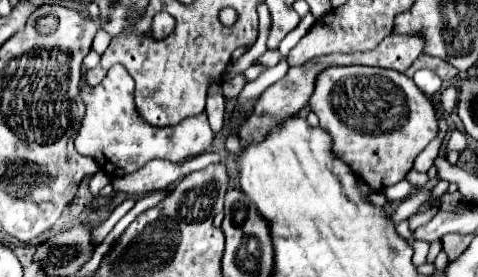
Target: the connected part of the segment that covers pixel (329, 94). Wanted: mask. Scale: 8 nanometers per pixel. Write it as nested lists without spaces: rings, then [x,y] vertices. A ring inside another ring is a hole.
[[[330,66],[322,70],[308,108],[320,118],[320,128],[332,136],[332,154],[368,182],[372,192],[404,180],[414,158],[438,134],[432,104],[416,88],[414,80],[384,68]]]

